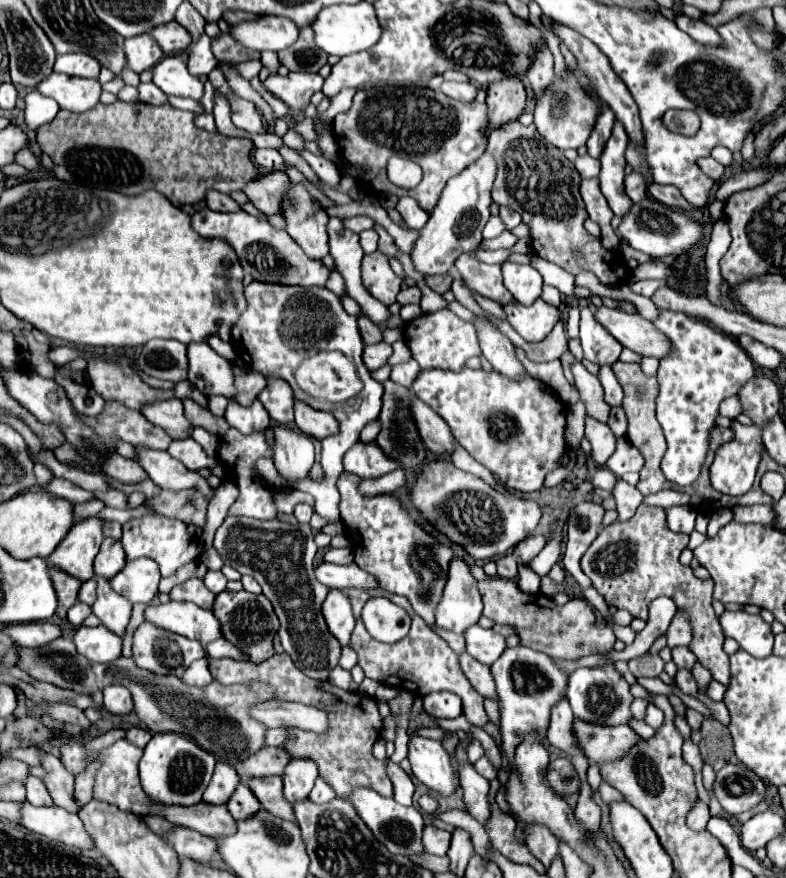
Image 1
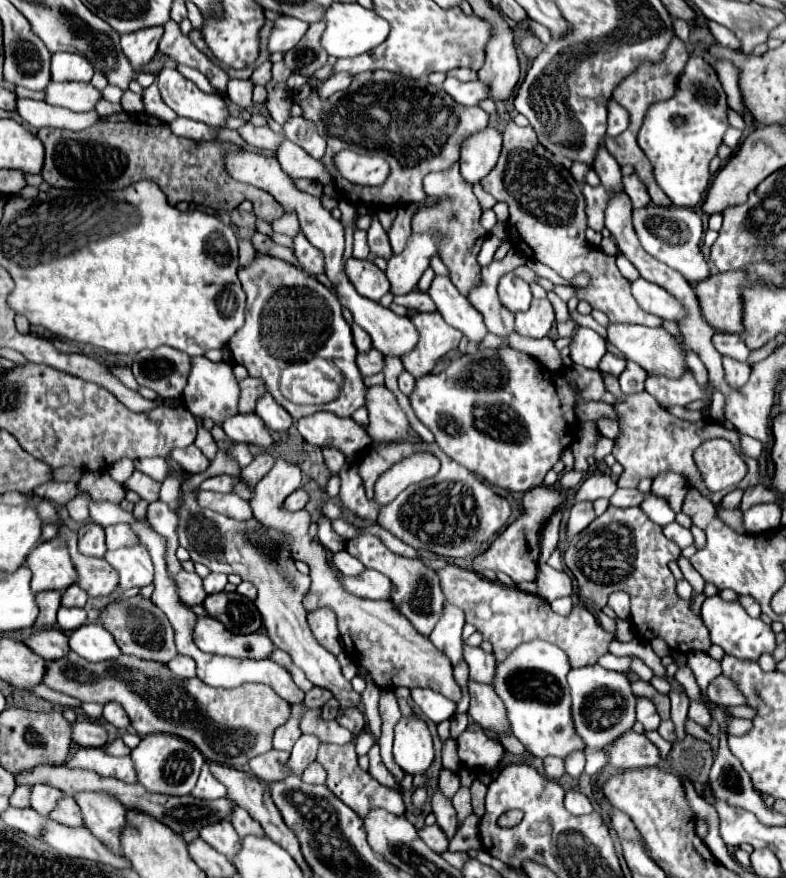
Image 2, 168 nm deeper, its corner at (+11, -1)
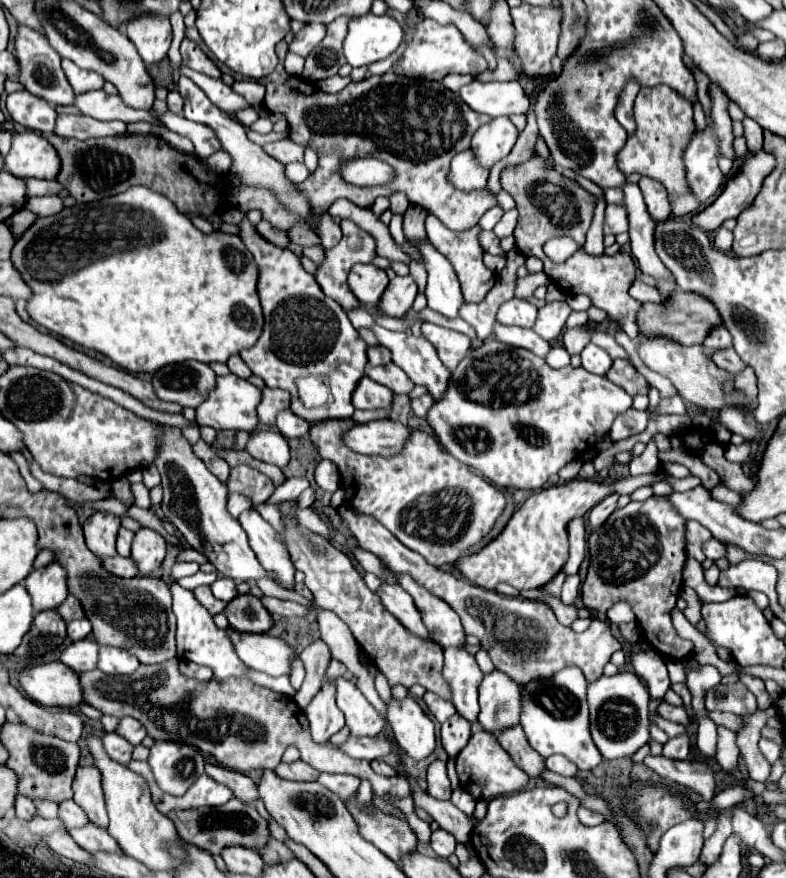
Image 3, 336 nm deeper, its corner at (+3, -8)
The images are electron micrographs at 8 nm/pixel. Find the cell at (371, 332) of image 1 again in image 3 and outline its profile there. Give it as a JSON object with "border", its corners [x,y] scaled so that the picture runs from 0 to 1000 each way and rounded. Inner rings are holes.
{"border":[[[469,394],[467,396],[467,405],[469,405],[469,415],[472,417],[485,417],[485,415],[495,415],[497,405],[495,399],[487,394]]]}

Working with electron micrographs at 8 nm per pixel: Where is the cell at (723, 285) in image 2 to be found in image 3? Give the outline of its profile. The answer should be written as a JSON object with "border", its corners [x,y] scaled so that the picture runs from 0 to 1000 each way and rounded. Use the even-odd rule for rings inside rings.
{"border":[[[864,330],[861,337],[856,337],[856,346],[841,346],[831,351],[831,346],[818,346],[816,351],[816,383],[851,383],[854,387],[861,387],[866,392],[894,392],[894,387],[902,383],[902,378],[912,371],[920,371],[920,362],[912,355],[912,349],[899,342],[892,335],[884,333],[869,333]]]}

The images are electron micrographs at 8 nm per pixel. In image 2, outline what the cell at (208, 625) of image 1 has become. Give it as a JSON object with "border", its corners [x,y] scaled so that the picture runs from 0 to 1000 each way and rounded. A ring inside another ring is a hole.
{"border":[[[251,703],[246,728],[253,739],[263,744],[299,751],[342,751],[350,739],[337,721],[324,719],[317,723],[299,723],[271,703]]]}

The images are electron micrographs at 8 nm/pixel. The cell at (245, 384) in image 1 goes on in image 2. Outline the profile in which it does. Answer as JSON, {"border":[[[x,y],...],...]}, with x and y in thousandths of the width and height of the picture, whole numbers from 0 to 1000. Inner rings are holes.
{"border":[[[314,429],[304,434],[307,441],[307,454],[304,454],[304,470],[322,470],[327,457],[337,450],[337,436],[324,429]]]}

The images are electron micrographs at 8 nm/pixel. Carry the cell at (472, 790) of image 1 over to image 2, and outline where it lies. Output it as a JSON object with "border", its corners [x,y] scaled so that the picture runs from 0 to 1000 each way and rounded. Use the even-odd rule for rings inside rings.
{"border":[[[587,895],[575,909],[575,916],[581,925],[581,935],[584,936],[581,938],[581,945],[584,945],[590,933],[602,926],[597,896]]]}

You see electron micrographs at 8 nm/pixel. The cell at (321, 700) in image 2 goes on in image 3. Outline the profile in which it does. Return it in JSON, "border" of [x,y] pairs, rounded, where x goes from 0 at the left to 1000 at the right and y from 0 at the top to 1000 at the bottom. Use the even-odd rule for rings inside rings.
{"border":[[[408,727],[396,731],[380,747],[388,756],[391,770],[388,770],[383,786],[378,788],[378,802],[383,806],[391,806],[391,802],[398,797],[398,793],[408,786],[408,770],[413,768],[424,747],[421,747],[419,736]]]}

